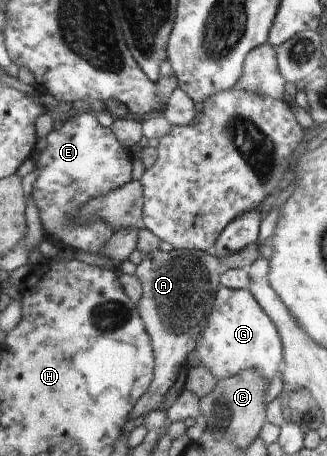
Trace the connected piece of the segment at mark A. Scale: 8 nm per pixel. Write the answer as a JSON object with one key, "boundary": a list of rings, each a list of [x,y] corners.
{"boundary":[[[179,249],[168,253],[157,250],[142,255],[136,267],[134,275],[142,284],[139,314],[143,314],[146,332],[151,334],[151,342],[155,342],[155,386],[151,386],[151,394],[135,406],[131,420],[153,411],[168,411],[187,390],[187,376],[191,370],[191,359],[196,354],[197,338],[201,336],[205,322],[210,320],[222,273],[227,270],[212,252]]]}

